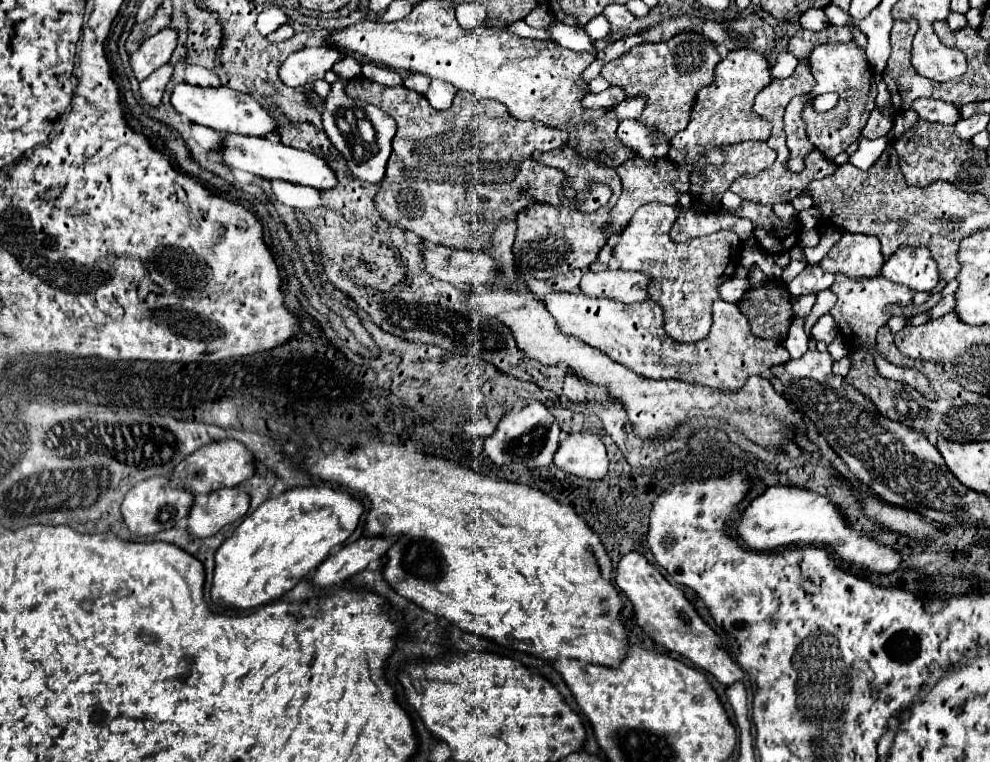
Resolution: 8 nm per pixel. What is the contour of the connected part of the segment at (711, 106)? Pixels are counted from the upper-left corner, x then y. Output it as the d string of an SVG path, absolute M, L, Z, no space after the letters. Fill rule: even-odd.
M752 49L730 51L716 65L714 81L698 91L696 103L692 109L692 119L686 131L680 131L674 137L674 143L670 143L668 157L678 165L682 163L690 165L696 161L698 153L706 151L710 161L718 165L718 161L722 161L722 155L720 155L722 145L730 145L730 143L734 145L748 139L766 141L772 127L752 111L752 103L754 103L754 97L770 83L770 79L772 79L770 63L760 53Z

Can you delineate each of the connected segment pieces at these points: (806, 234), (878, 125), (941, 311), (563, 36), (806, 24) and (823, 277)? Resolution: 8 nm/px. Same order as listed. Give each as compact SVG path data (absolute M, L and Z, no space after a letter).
M807 230L802 231L799 237L799 245L803 248L805 247L815 247L818 245L820 240L820 235L817 230Z
M874 107L874 111L868 117L866 127L862 129L862 135L866 135L868 139L876 139L876 137L884 137L890 133L892 129L892 111L890 107Z
M946 295L946 297L942 297L942 299L930 309L930 319L942 317L942 315L946 315L946 313L950 313L950 311L954 311L954 299L952 299L952 295Z
M554 19L554 23L548 25L546 31L550 33L552 41L556 41L556 43L562 45L562 47L574 51L593 52L593 41L584 33L582 27L572 27L572 25L566 27L562 21Z
M812 9L812 11L802 13L800 25L802 25L804 29L810 29L810 31L822 31L822 29L826 29L826 27L830 25L830 21L828 21L828 17L826 17L824 11Z
M806 265L806 269L788 285L788 291L794 297L802 297L808 293L818 293L822 289L828 289L832 281L834 281L832 273L826 273L820 267L812 267L810 271L810 265Z

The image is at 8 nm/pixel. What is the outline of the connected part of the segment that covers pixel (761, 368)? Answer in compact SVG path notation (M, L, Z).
M552 291L544 295L544 307L554 317L558 329L566 335L574 335L588 345L602 349L614 361L626 365L642 377L652 379L678 379L684 383L700 383L718 391L738 391L744 387L750 375L772 379L770 367L782 365L790 359L784 345L778 341L766 341L752 333L740 307L726 301L716 301L712 313L712 329L708 337L694 343L676 343L664 333L662 309L654 301L642 303L616 303L610 299L586 297L584 293Z

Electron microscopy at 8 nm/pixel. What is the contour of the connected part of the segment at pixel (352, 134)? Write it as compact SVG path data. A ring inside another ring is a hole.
M340 79L332 85L330 95L326 97L326 109L322 113L322 123L324 123L324 131L328 135L328 139L332 141L332 145L340 151L340 155L346 159L348 169L352 171L354 177L358 177L360 181L378 185L384 177L386 171L386 161L392 153L392 137L396 133L396 123L392 121L390 115L386 115L382 109L378 109L376 105L368 105L368 103L360 103L354 101L350 97L346 97L346 85L350 83L350 79ZM360 121L368 121L372 131L364 137L364 131L360 131Z

